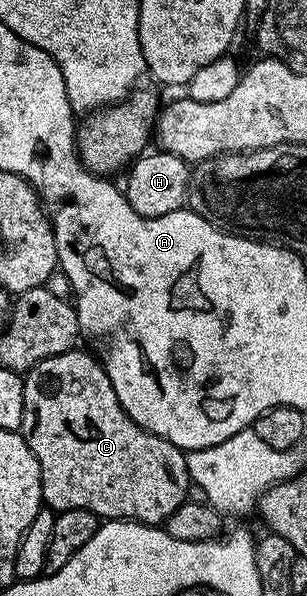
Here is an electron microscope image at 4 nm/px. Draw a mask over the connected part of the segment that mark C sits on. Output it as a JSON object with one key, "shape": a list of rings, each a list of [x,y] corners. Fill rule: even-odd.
{"shape":[[[75,347],[69,349],[66,353],[52,355],[40,363],[36,363],[29,369],[24,377],[24,419],[20,430],[25,437],[32,455],[40,463],[42,472],[42,500],[49,508],[55,511],[64,509],[87,509],[92,511],[100,519],[125,519],[128,521],[137,521],[144,525],[161,526],[170,516],[176,507],[180,507],[183,501],[187,500],[191,492],[192,482],[188,475],[186,466],[186,453],[177,449],[168,439],[164,439],[155,433],[149,433],[146,429],[133,421],[132,418],[124,411],[122,404],[116,399],[116,391],[106,374],[106,368],[102,365],[101,360],[93,352],[81,353],[81,348]]]}

